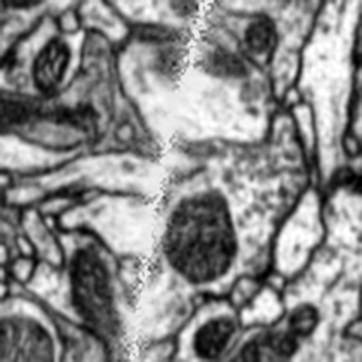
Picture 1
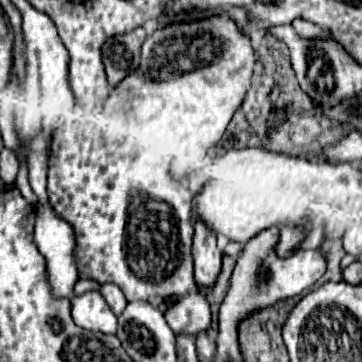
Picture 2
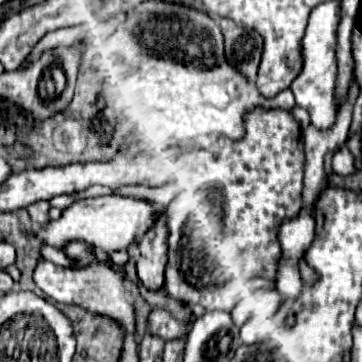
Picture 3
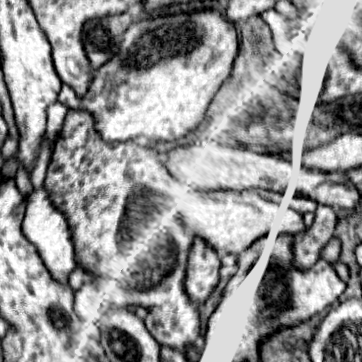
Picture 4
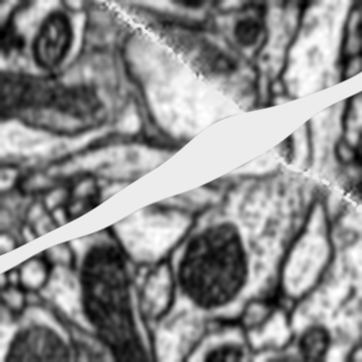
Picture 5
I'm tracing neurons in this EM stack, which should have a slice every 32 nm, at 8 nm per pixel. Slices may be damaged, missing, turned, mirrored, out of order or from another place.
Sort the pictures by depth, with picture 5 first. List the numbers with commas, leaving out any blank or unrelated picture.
5, 1, 4, 2, 3

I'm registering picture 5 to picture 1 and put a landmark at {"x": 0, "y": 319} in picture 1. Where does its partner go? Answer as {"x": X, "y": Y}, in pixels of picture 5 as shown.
{"x": 18, "y": 328}

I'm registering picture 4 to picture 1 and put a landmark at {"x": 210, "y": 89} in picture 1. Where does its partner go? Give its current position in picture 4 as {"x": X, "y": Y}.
{"x": 146, "y": 88}

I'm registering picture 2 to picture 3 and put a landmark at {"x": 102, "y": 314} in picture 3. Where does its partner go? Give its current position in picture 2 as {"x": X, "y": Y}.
{"x": 255, "y": 304}

